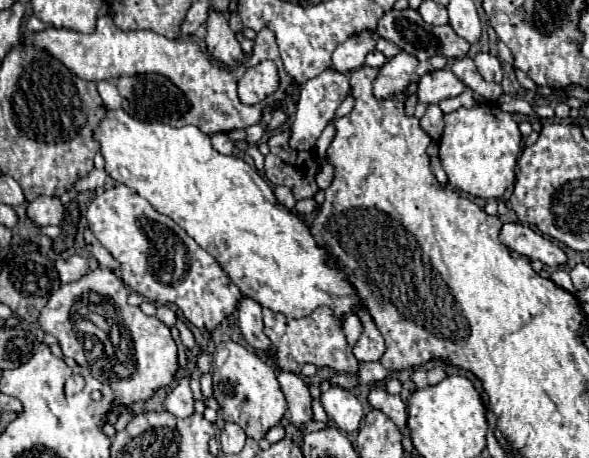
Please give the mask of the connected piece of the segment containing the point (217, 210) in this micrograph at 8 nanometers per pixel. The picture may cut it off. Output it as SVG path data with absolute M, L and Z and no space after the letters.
M117 108L117 110L107 110L107 114L105 114L105 118L99 122L93 138L101 144L101 150L99 150L99 152L101 152L103 158L105 158L105 172L107 172L115 182L125 184L125 186L129 186L131 190L137 190L137 194L143 196L145 200L149 200L149 204L151 204L157 212L169 216L175 224L179 224L203 250L207 250L207 252L223 266L223 270L229 274L229 278L233 278L233 282L237 282L241 294L251 296L251 298L257 300L261 306L265 306L265 308L269 308L269 310L273 310L273 312L281 312L281 314L285 314L287 318L301 318L301 316L305 316L305 314L311 314L311 312L313 312L315 308L319 308L319 306L329 306L329 308L343 320L343 314L349 312L355 304L359 304L357 292L355 292L353 286L345 280L345 274L341 274L341 270L337 270L337 268L329 262L329 256L325 254L325 250L321 250L321 248L313 242L313 236L309 234L309 228L301 222L301 218L299 218L297 214L293 214L291 210L283 208L283 206L275 200L273 190L271 190L269 184L263 180L263 176L259 176L259 172L257 172L253 166L249 166L247 162L243 162L241 158L219 154L219 152L211 146L211 138L209 138L207 134L203 134L201 130L197 130L197 126L191 126L191 124L189 124L189 126L183 126L183 128L173 128L173 126L169 126L169 124L165 124L165 122L141 122L141 120L129 116L123 108Z

